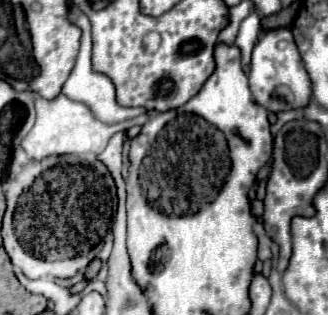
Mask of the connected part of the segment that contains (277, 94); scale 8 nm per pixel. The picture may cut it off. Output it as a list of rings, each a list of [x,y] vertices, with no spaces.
[[[289,28],[269,30],[255,46],[251,66],[249,66],[249,88],[255,102],[263,104],[269,112],[297,110],[307,106],[311,100],[311,80],[301,62],[299,50],[293,42],[293,34]]]

